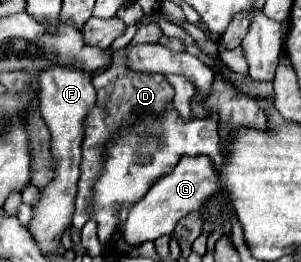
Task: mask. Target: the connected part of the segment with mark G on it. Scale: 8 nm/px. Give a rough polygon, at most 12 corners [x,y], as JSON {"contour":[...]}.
{"contour":[[180,157],[130,209],[130,245],[172,235],[218,195],[210,157]]}

